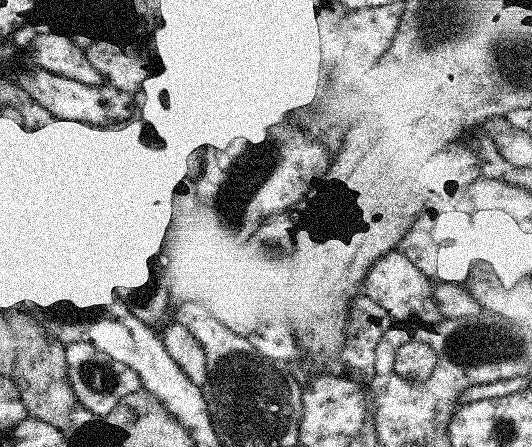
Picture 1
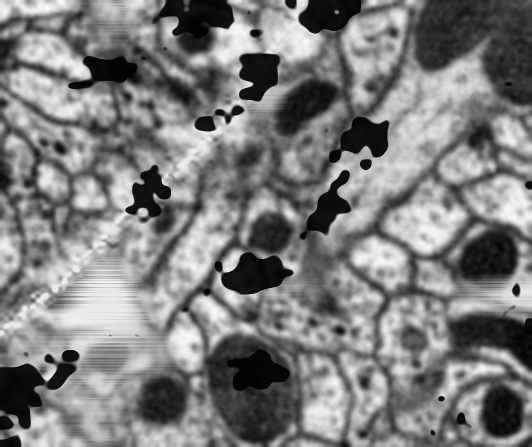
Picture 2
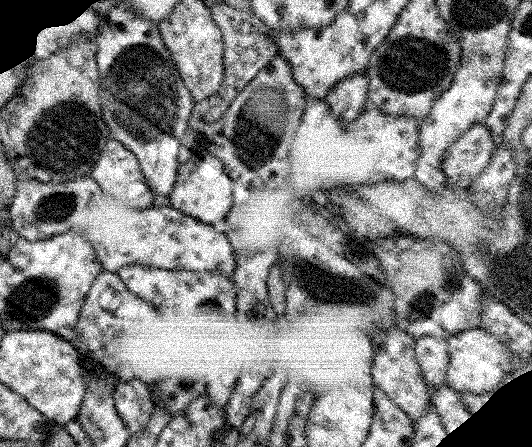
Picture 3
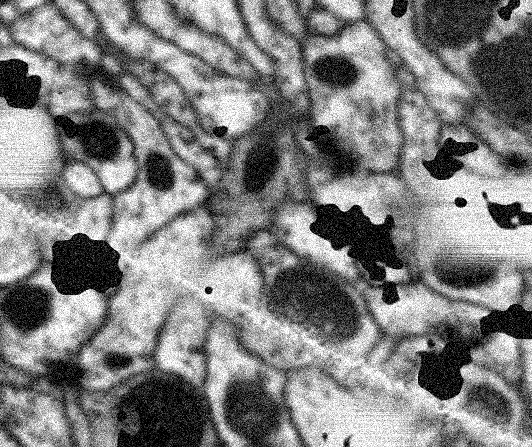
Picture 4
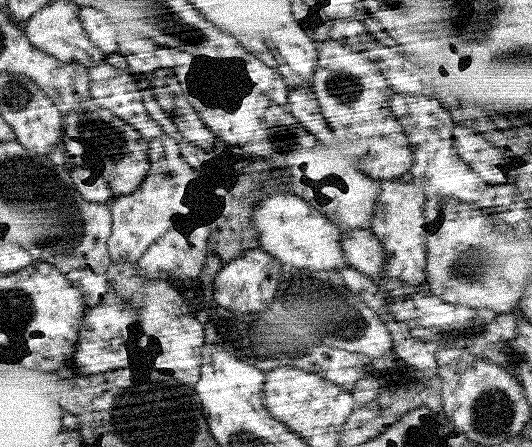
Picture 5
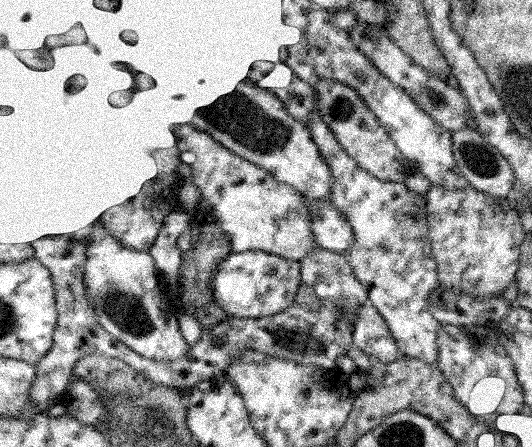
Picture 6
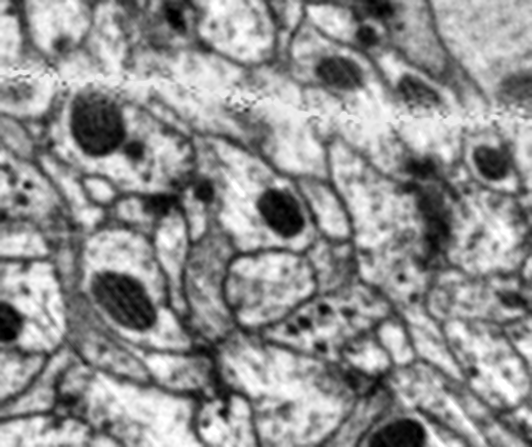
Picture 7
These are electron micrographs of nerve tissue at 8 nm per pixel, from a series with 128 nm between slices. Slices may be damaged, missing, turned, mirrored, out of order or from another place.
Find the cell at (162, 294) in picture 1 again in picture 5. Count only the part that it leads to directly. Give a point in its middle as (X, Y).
(172, 193)

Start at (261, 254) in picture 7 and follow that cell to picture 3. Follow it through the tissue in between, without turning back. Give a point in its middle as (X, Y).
(203, 189)

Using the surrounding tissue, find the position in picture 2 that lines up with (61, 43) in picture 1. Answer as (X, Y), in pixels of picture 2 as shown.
(48, 42)

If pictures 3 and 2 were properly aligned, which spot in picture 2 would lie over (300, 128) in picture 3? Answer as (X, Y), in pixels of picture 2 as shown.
(358, 272)

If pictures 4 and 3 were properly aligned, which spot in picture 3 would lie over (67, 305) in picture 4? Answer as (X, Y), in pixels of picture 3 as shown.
(52, 283)

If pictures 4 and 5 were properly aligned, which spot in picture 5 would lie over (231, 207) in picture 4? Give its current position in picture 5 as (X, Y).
(238, 211)

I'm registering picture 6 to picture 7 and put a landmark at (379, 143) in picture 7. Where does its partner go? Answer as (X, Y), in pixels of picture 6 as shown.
(369, 147)

